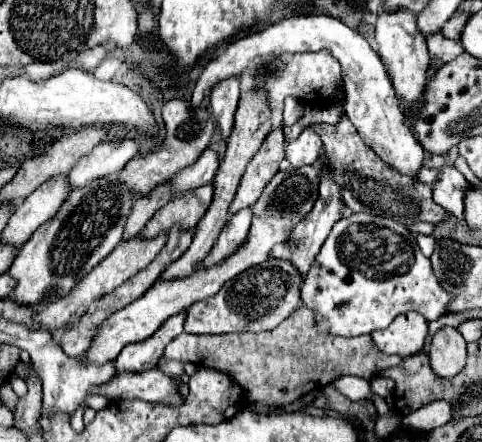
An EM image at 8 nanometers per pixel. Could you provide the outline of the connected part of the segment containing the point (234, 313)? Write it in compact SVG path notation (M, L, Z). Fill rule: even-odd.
M266 260L228 280L216 296L202 302L194 302L186 310L184 332L226 334L226 332L200 332L200 330L230 330L230 332L272 330L282 320L286 320L292 310L300 306L300 286L302 278L288 260Z

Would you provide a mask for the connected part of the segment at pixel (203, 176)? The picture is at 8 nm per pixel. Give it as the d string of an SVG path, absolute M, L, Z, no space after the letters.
M208 148L204 154L200 154L200 158L194 164L186 166L186 170L180 170L170 180L172 192L184 194L184 192L190 192L202 184L208 184L214 180L216 170L218 170L218 154Z

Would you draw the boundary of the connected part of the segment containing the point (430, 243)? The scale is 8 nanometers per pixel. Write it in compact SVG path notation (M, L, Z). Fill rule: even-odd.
M417 234L416 241L422 253L429 258L435 250L436 242L434 238L430 235Z

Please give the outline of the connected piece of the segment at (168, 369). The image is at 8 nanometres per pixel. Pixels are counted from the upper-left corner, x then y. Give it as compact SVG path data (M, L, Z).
M160 360L158 368L164 370L164 374L170 374L172 378L180 378L184 374L184 366L180 362L164 362L164 360Z

